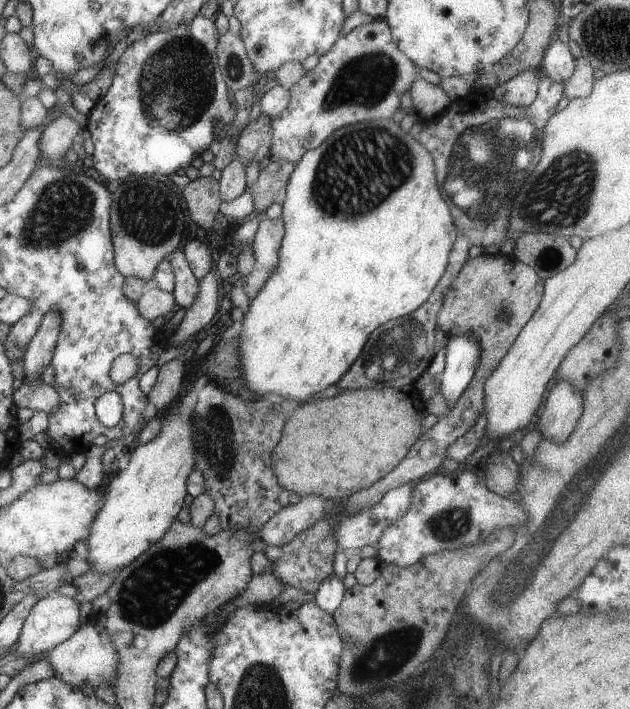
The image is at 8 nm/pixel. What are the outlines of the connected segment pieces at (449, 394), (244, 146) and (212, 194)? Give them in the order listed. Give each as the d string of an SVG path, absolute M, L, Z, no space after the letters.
M457 334L447 341L443 371L437 375L439 392L449 410L469 384L479 362L477 338L471 334Z
M261 115L245 125L239 132L235 146L235 154L243 162L243 166L251 164L251 160L261 162L261 158L269 156L272 133L269 132L270 119Z
M199 177L181 188L190 219L203 230L211 229L219 214L218 182L213 177Z

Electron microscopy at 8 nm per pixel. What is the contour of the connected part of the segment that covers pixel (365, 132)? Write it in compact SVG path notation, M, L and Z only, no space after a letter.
M392 119L371 120L337 128L337 131L329 135L324 143L305 152L299 163L294 164L294 169L287 179L282 217L284 233L277 250L279 262L264 281L261 290L257 291L255 298L250 300L247 312L242 314L241 332L237 337L239 368L241 368L241 380L247 390L277 401L290 398L301 404L309 400L313 394L335 384L349 370L349 366L359 356L367 336L373 330L388 320L407 316L427 300L429 293L445 272L448 254L455 242L457 230L453 226L453 216L449 216L449 208L445 206L439 188L435 184L433 158L429 150L425 150L419 142L415 142L409 136L409 132L401 130L399 124Z

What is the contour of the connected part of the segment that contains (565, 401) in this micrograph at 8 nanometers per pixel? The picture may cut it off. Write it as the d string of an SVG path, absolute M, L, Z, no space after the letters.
M559 380L550 386L543 410L538 415L537 430L541 437L551 442L563 442L572 433L583 410L583 397L573 390L569 380Z

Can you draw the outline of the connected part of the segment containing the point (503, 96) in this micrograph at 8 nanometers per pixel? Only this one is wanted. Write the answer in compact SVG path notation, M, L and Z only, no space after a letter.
M524 70L492 90L492 99L514 107L529 106L535 100L539 80L536 71Z

